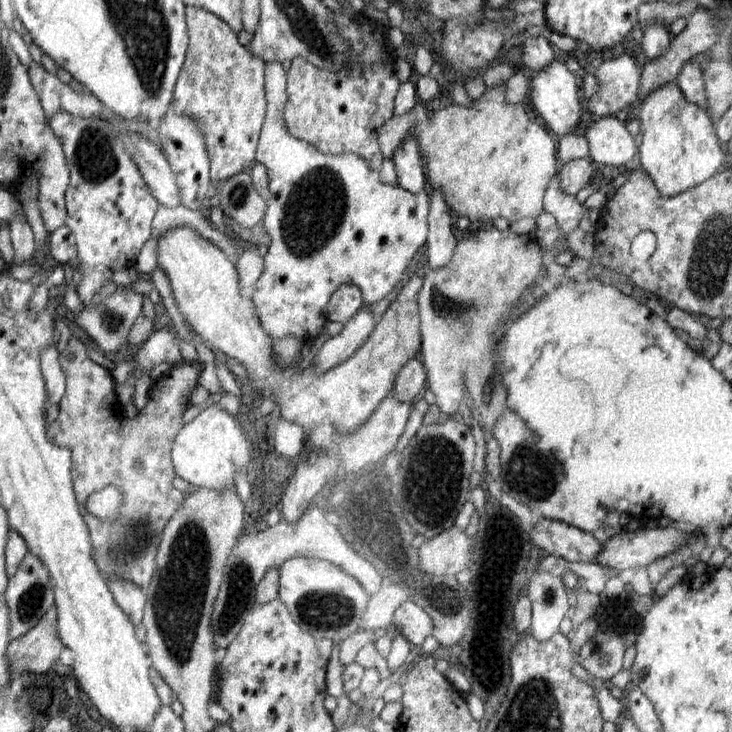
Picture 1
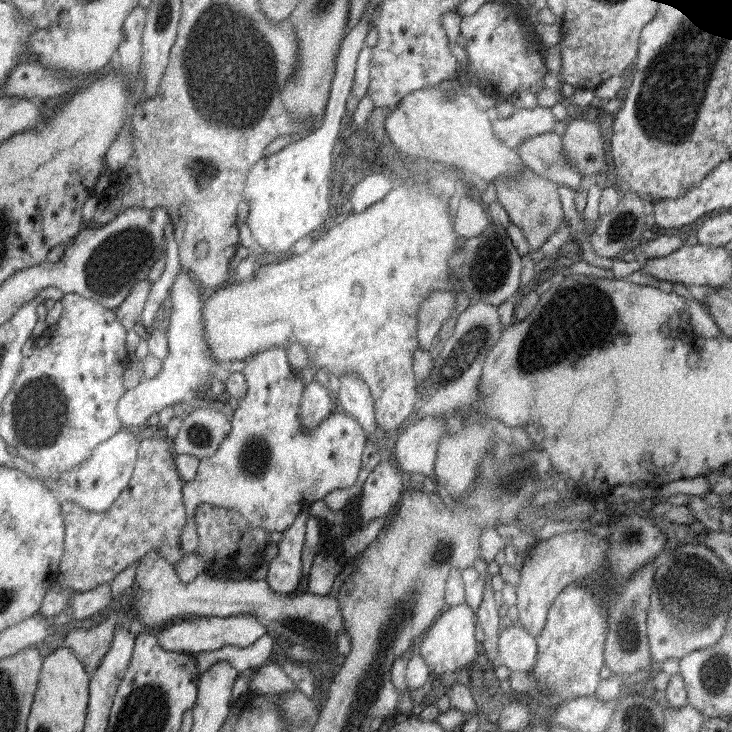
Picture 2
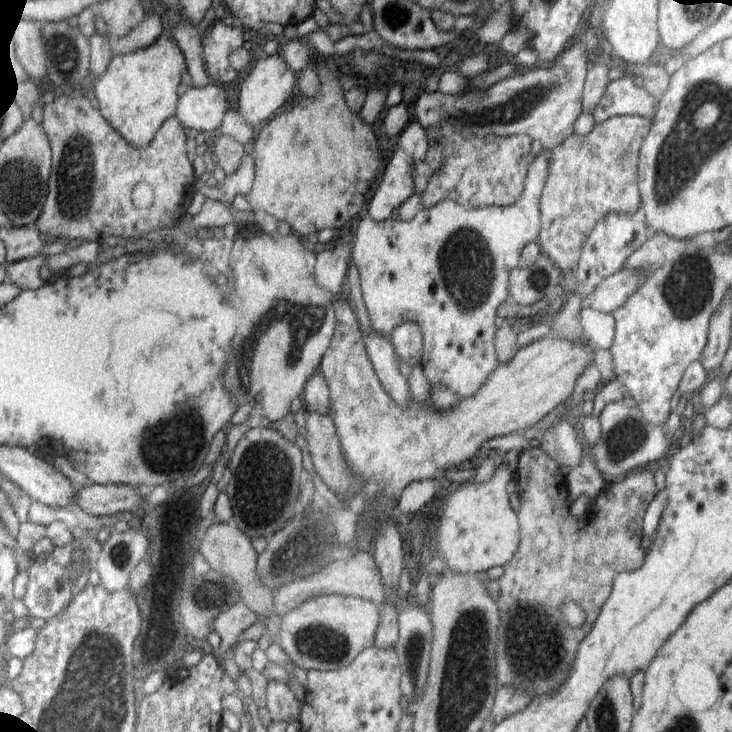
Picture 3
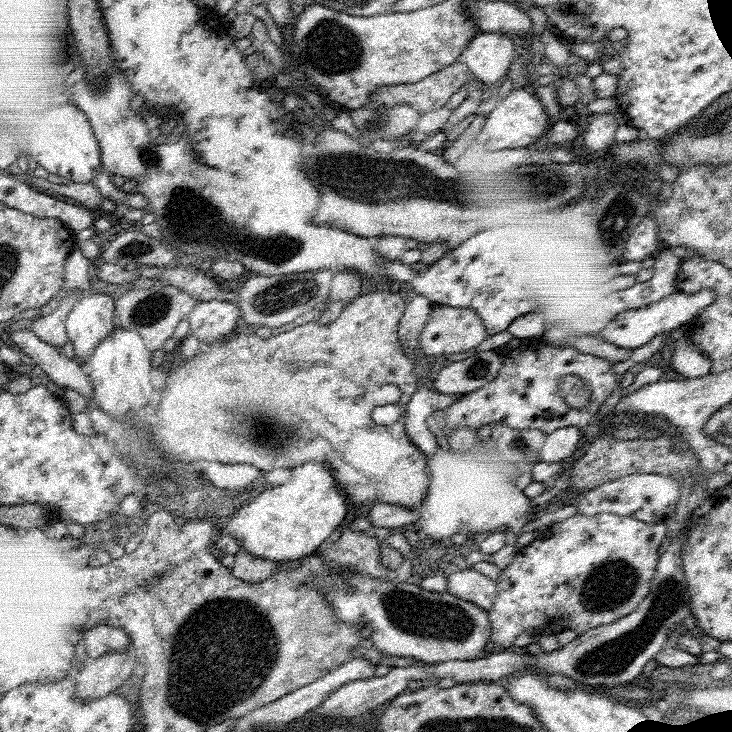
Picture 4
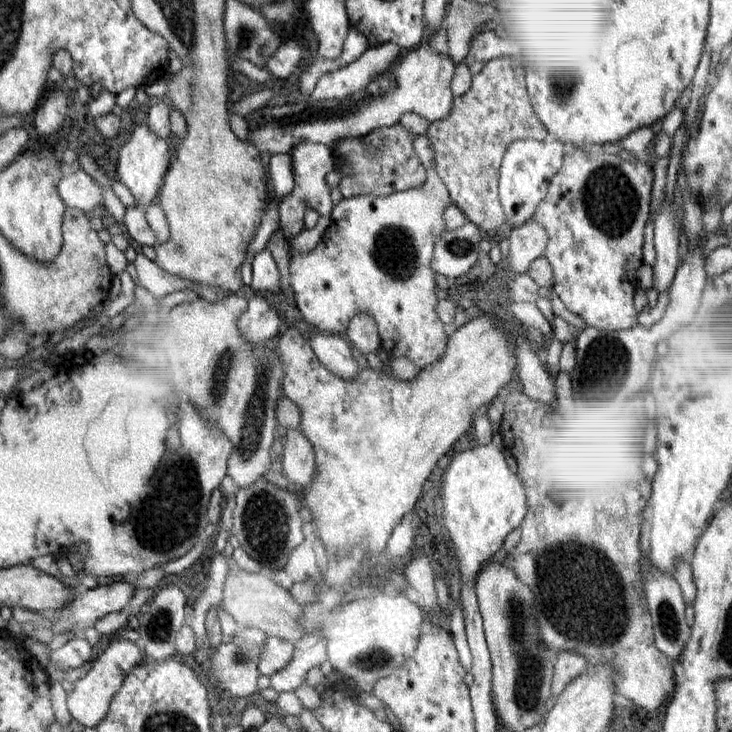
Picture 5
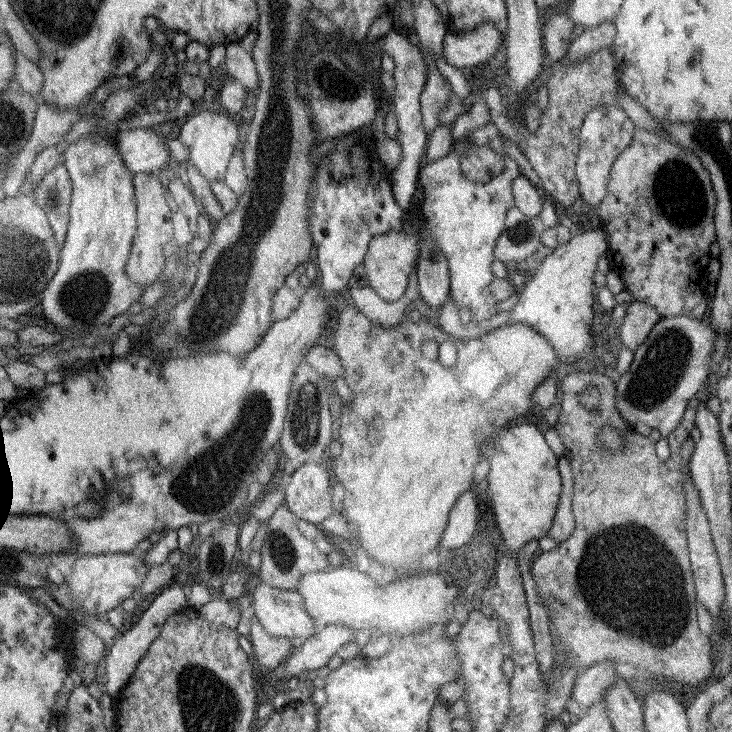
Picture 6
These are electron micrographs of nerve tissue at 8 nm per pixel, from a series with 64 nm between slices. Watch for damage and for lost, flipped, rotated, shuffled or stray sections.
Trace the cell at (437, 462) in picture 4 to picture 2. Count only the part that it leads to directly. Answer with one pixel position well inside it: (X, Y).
(188, 364)

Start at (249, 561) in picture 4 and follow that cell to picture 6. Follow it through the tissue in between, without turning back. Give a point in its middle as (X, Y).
(563, 523)

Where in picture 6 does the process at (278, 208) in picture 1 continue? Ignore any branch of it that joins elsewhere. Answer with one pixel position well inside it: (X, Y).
(465, 219)

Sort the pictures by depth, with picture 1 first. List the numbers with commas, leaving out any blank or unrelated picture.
1, 3, 5, 2, 6, 4

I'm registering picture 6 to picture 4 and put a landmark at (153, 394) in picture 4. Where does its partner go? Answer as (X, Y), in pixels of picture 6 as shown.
(362, 571)

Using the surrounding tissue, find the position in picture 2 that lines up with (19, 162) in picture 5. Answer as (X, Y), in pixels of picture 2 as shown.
(556, 698)

